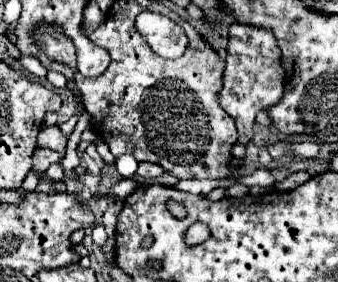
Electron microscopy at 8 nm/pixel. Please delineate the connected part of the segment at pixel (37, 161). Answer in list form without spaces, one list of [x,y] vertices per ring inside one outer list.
[[[40,148],[34,152],[34,170],[38,170],[40,174],[48,170],[50,164],[60,162],[64,158],[64,154],[56,152],[56,150],[48,150],[48,148]]]

